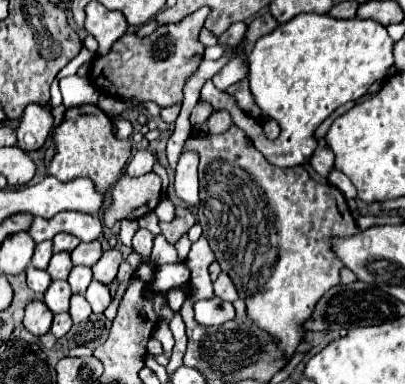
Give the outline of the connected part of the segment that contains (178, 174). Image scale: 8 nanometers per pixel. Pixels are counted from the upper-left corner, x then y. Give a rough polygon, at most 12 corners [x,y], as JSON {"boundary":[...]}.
{"boundary":[[183,150],[175,168],[175,192],[199,204],[199,154]]}

